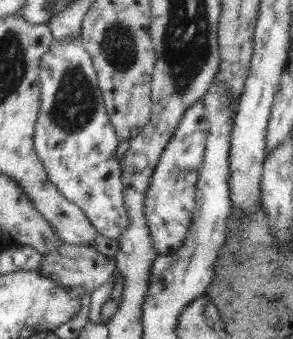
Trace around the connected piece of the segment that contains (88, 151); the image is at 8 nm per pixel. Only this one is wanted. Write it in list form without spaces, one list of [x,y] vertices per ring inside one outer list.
[[[78,34],[76,38],[65,39],[65,41],[54,42],[48,49],[48,52],[42,55],[40,61],[40,83],[41,83],[41,104],[40,109],[37,115],[37,123],[35,126],[34,133],[34,147],[36,155],[40,158],[40,161],[43,163],[44,169],[46,170],[48,181],[55,184],[56,189],[66,198],[68,201],[75,203],[83,212],[84,215],[88,218],[88,221],[97,229],[98,233],[105,235],[106,237],[112,239],[118,239],[120,234],[128,227],[128,214],[124,205],[124,188],[125,183],[123,183],[122,175],[123,170],[123,157],[118,158],[116,156],[116,148],[120,142],[112,124],[110,124],[110,119],[107,116],[107,111],[105,110],[105,103],[98,85],[98,80],[96,77],[95,68],[90,58],[90,55],[81,42],[81,34]]]

